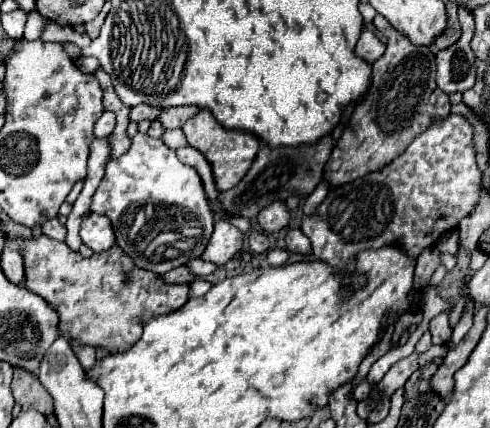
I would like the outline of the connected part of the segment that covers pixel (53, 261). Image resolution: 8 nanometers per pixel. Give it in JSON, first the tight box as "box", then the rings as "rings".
{"box":[17,236,187,352],"rings":[[[47,236],[17,240],[17,244],[25,260],[25,288],[45,298],[59,314],[61,334],[67,332],[81,344],[125,352],[141,338],[149,318],[175,312],[187,302],[187,284],[165,284],[157,274],[137,268],[117,246],[83,258],[65,242]]]}

